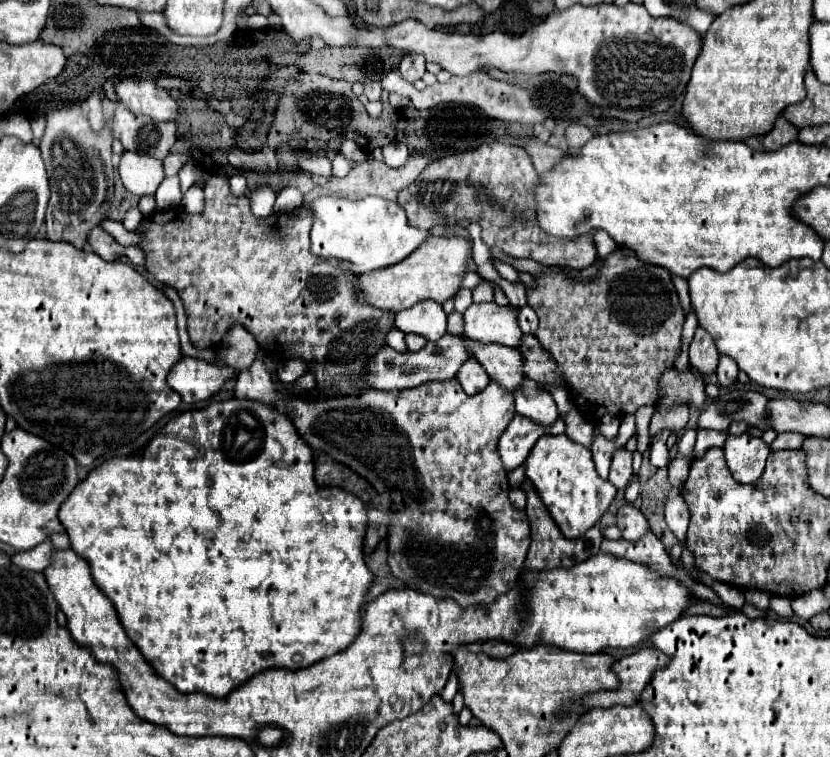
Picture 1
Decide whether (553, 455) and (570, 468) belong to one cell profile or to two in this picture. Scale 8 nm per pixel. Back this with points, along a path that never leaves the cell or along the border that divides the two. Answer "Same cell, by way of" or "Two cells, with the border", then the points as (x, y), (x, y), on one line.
Same cell, by way of (561, 464)

